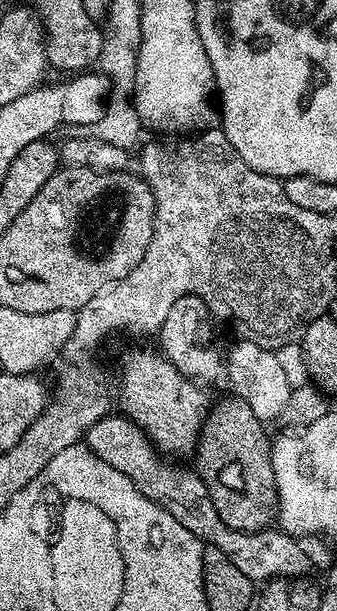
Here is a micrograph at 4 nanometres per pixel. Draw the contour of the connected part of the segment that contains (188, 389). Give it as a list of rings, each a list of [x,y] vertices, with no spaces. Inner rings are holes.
[[[131,349],[124,355],[119,369],[117,405],[123,408],[122,416],[130,417],[146,433],[156,450],[172,453],[167,455],[175,459],[183,459],[179,457],[190,453],[192,456],[198,450],[199,433],[213,408],[212,398],[207,398],[208,390],[204,386],[181,375],[167,357],[151,349]]]

